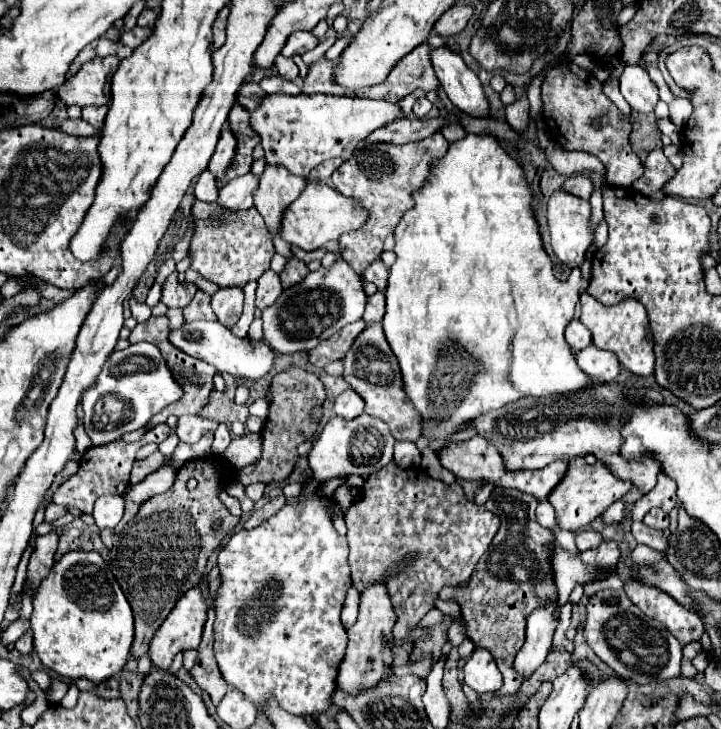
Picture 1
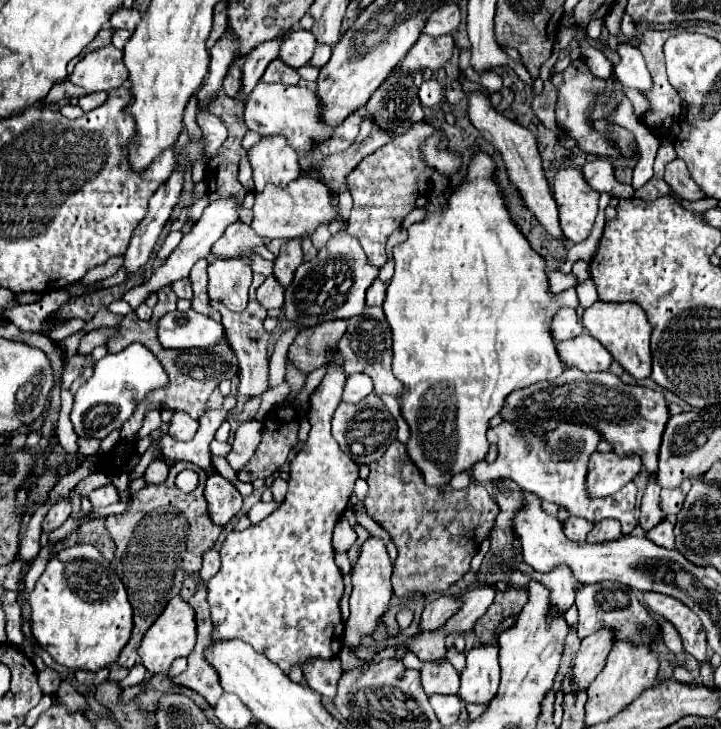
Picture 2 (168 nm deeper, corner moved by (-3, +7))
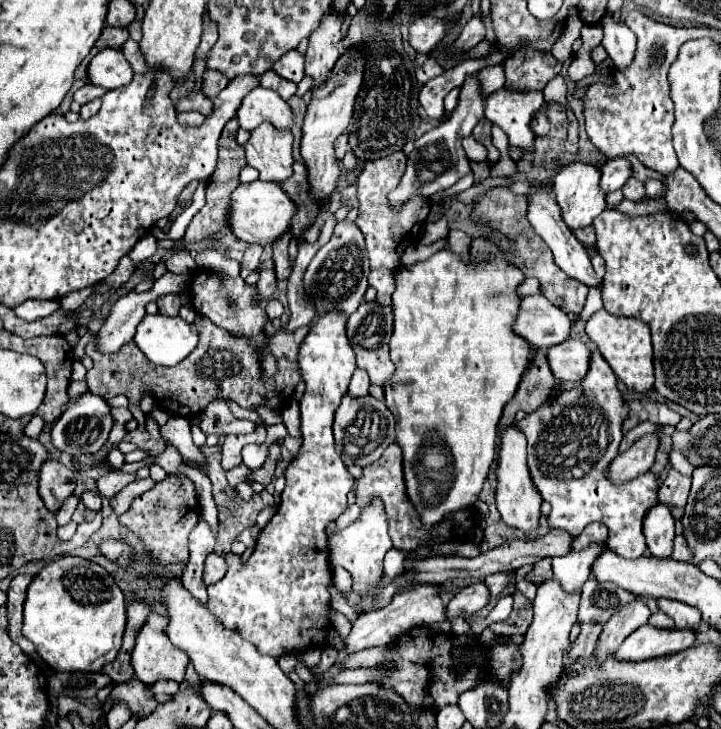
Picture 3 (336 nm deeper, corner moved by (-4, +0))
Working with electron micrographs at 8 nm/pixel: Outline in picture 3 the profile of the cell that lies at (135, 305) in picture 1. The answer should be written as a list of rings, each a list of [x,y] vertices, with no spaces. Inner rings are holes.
[[[144,315],[138,323],[134,343],[156,365],[172,367],[186,359],[198,345],[198,333],[180,317]]]

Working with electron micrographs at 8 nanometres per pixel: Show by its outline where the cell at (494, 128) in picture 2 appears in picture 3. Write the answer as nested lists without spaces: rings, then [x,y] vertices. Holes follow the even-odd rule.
[[[542,189],[542,191],[536,191],[532,195],[528,195],[528,219],[530,219],[530,225],[534,227],[534,231],[546,241],[546,245],[550,247],[550,251],[554,253],[554,263],[572,279],[584,283],[586,287],[596,287],[596,289],[602,289],[602,281],[596,277],[594,269],[592,269],[592,263],[590,263],[590,255],[588,251],[584,249],[582,243],[578,243],[578,239],[572,235],[572,231],[566,227],[566,223],[562,221],[562,215],[558,211],[558,203],[552,195],[550,189]]]

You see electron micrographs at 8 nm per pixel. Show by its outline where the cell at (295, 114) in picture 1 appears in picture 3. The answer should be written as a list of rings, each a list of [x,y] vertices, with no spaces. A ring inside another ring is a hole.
[[[256,87],[252,89],[238,107],[238,123],[242,129],[252,131],[258,123],[274,123],[274,127],[292,127],[292,109],[290,105],[270,89]]]

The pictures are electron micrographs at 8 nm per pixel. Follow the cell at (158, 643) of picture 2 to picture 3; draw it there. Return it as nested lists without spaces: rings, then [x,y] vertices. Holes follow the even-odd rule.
[[[150,613],[148,619],[144,621],[144,625],[140,627],[140,631],[136,635],[136,645],[132,649],[134,675],[150,685],[160,679],[172,679],[172,681],[182,683],[186,667],[188,667],[188,655],[170,643],[170,639],[164,633],[164,627],[166,627],[166,615]]]

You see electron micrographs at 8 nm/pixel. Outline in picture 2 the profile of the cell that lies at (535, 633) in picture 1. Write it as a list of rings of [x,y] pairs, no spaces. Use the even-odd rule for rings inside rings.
[[[521,562],[519,570],[527,574],[531,580],[541,582],[549,590],[549,612],[555,612],[555,618],[561,618],[569,610],[569,606],[573,606],[575,600],[573,588],[577,586],[577,582],[573,580],[569,568],[555,568],[553,572],[541,574],[527,566],[525,562]]]

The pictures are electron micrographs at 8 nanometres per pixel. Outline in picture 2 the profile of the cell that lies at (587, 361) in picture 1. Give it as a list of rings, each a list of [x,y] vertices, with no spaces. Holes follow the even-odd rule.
[[[581,334],[573,340],[565,340],[557,344],[557,352],[567,366],[575,366],[583,372],[609,370],[613,356],[607,348],[589,334]]]

